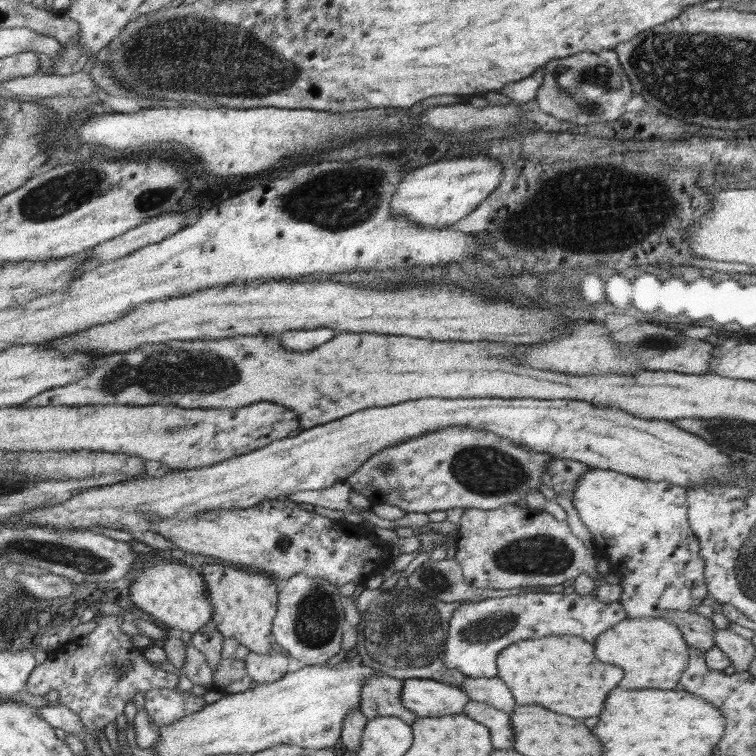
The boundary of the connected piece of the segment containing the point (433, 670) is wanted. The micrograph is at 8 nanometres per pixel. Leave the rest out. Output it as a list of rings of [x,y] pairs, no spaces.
[[[412,588],[365,589],[355,603],[360,613],[356,626],[358,658],[363,665],[392,678],[429,678],[458,688],[467,677],[445,665],[449,620],[460,604],[446,604]]]

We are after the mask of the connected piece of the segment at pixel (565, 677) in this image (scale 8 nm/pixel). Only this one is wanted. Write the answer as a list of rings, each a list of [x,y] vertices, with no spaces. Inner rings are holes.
[[[550,636],[506,646],[497,656],[497,669],[497,677],[506,683],[516,705],[540,704],[572,718],[598,716],[606,694],[623,679],[619,666],[598,662],[595,646],[578,636]]]

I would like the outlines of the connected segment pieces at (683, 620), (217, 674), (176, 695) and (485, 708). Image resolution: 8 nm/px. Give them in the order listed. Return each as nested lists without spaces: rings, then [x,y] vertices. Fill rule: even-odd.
[[[678,610],[668,611],[662,617],[678,628],[689,646],[697,648],[703,653],[716,647],[714,634],[717,629],[710,618],[696,612],[680,612]]]
[[[225,658],[213,670],[213,686],[224,694],[242,692],[254,685],[243,660]]]
[[[177,686],[159,688],[145,693],[144,707],[150,720],[160,728],[203,710],[206,705],[202,697],[193,695],[191,691],[181,691]]]
[[[470,699],[464,708],[464,715],[488,727],[494,749],[514,749],[515,734],[508,713],[492,708],[486,702],[474,702]]]

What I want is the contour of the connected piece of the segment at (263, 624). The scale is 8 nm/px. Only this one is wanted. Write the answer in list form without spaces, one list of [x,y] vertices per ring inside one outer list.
[[[224,562],[203,564],[200,574],[208,585],[210,605],[214,609],[211,622],[223,639],[234,638],[258,654],[276,652],[272,648],[272,621],[278,610],[278,583],[260,574],[248,574]]]

